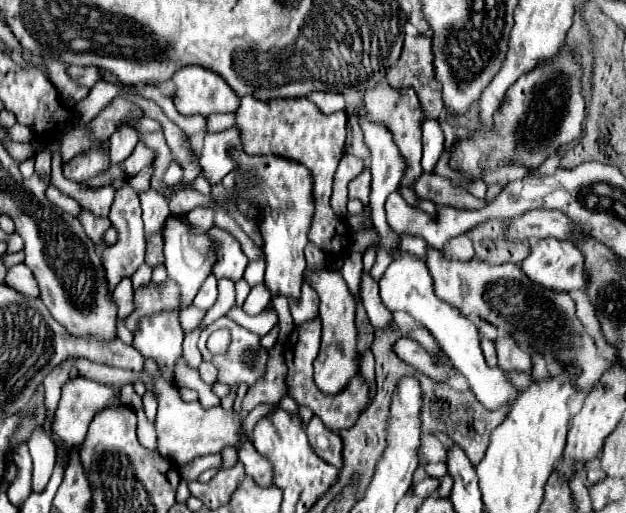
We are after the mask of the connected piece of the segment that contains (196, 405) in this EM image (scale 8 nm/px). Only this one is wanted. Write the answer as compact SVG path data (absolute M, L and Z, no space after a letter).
M146 358L144 369L148 372L154 383L154 393L158 397L158 415L156 415L156 431L158 431L158 451L164 459L176 463L178 467L194 461L196 457L210 455L210 453L222 453L224 447L236 449L238 445L250 441L246 435L242 435L242 417L236 419L236 414L242 416L242 399L249 386L241 383L237 389L234 409L224 411L220 405L212 409L202 409L200 401L186 403L180 399L178 391L164 381L164 377L156 363Z

